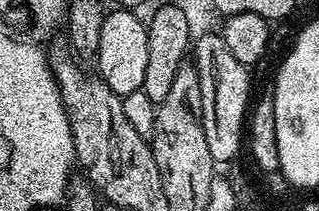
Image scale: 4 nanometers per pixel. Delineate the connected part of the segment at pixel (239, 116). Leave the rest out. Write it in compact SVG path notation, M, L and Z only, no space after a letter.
M221 33L202 34L192 42L192 65L196 68L200 80L200 100L202 101L202 123L204 124L204 136L208 140L208 152L212 152L215 163L230 162L238 154L238 149L244 146L244 127L248 122L248 107L252 102L252 90L250 94L251 71L232 52L228 52L228 44L224 44Z

